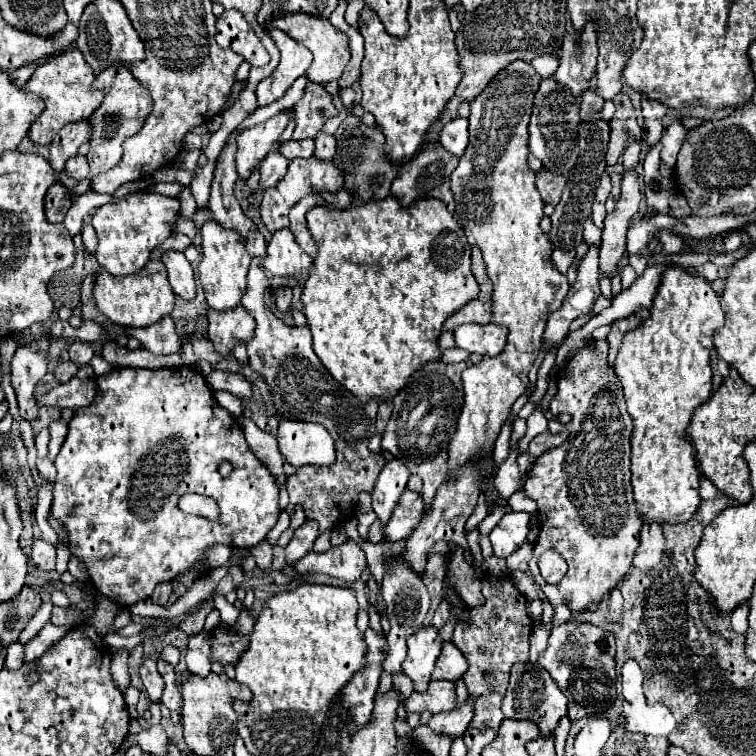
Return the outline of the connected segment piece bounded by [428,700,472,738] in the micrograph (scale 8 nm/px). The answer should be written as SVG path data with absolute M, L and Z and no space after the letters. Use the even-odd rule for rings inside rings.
M468 700L460 710L432 714L428 728L432 728L438 734L454 738L454 736L462 736L466 732L470 720L472 720L472 702Z

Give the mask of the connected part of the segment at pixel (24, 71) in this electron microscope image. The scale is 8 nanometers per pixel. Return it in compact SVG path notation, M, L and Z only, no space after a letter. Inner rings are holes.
M28 64L28 66L24 66L24 68L18 68L16 72L10 72L10 78L12 78L12 82L14 82L16 86L24 88L24 84L30 80L30 76L32 76L34 68L38 68L38 64Z

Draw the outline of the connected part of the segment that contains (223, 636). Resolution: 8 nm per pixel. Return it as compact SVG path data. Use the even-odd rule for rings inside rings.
M228 628L214 630L214 646L212 646L212 660L222 660L222 664L236 662L244 648L248 646L248 638L236 638Z

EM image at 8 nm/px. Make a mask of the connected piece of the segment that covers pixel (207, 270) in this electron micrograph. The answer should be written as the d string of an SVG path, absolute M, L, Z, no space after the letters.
M216 220L204 222L200 226L200 236L202 236L202 262L198 266L198 274L200 274L200 284L206 292L206 302L214 310L236 308L246 290L246 274L250 266L246 240L236 230L228 230Z

